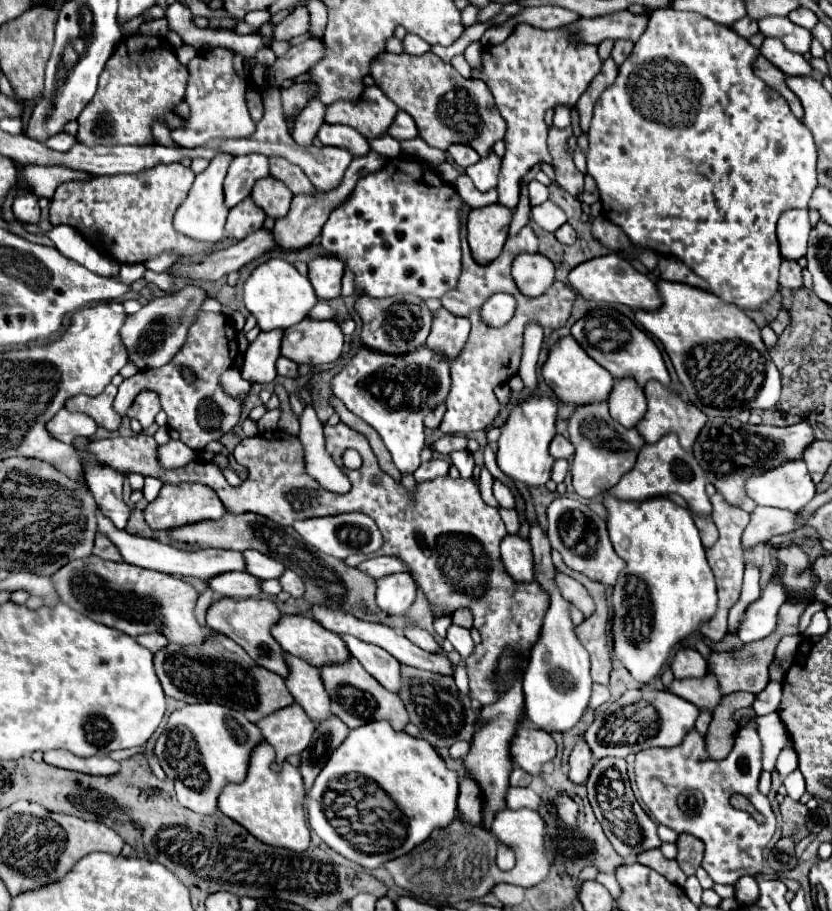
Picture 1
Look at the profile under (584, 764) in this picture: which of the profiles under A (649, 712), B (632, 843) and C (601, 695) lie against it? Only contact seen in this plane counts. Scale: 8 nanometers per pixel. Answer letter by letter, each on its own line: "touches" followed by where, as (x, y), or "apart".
A: touches (590, 749)
B: touches (589, 772)
C: apart

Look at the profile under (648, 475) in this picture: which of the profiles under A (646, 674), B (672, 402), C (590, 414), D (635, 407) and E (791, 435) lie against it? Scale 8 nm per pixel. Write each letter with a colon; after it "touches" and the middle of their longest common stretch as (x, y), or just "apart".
A: touches (633, 501)
B: touches (677, 439)
C: touches (626, 471)
D: apart
E: touches (699, 465)

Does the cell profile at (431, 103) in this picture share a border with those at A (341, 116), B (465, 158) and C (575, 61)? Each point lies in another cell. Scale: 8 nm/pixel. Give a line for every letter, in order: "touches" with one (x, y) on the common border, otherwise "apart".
A: touches (387, 96)
B: touches (466, 144)
C: touches (494, 102)

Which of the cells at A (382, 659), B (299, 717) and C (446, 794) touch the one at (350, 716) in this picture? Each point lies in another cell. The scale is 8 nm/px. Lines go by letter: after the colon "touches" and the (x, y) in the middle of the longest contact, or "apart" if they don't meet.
A: touches (373, 676)
B: apart
C: touches (379, 720)

